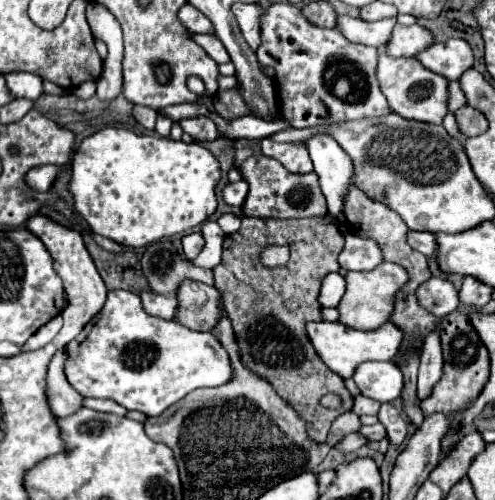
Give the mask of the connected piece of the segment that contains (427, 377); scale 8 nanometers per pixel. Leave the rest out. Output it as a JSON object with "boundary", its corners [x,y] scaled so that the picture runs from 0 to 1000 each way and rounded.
{"boundary":[[[869,662],[857,674],[857,694],[848,710],[848,742],[844,742],[844,794],[861,798],[869,790],[877,766],[893,754],[893,698],[885,662]]]}

